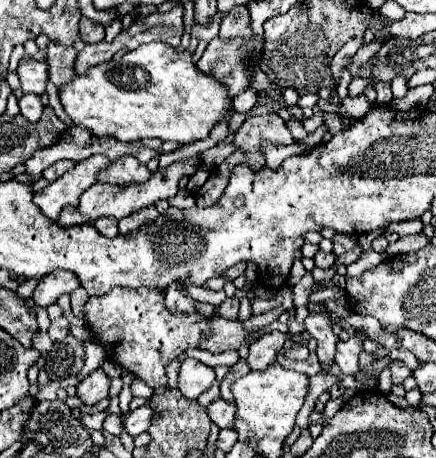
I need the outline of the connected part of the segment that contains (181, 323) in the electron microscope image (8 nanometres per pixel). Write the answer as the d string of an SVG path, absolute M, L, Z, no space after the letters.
M111 288L107 294L89 298L85 304L85 322L91 324L91 332L107 350L109 356L117 354L115 364L133 372L147 386L167 386L165 368L171 360L183 356L187 348L197 348L199 340L211 334L209 320L193 314L171 314L163 308L163 292L155 288Z

